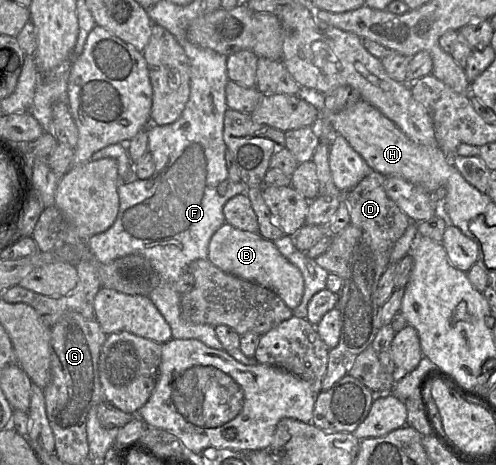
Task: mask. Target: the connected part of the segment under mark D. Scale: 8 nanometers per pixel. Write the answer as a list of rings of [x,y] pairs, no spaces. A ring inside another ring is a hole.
[[[371,171],[354,188],[344,192],[344,199],[349,207],[350,224],[358,227],[362,235],[352,252],[349,274],[343,279],[341,290],[337,294],[336,308],[341,317],[340,339],[338,345],[329,350],[322,390],[330,389],[348,375],[357,356],[371,347],[381,328],[380,307],[375,303],[377,284],[390,263],[393,245],[411,223],[402,210],[387,196],[384,190],[384,180],[384,175]]]

